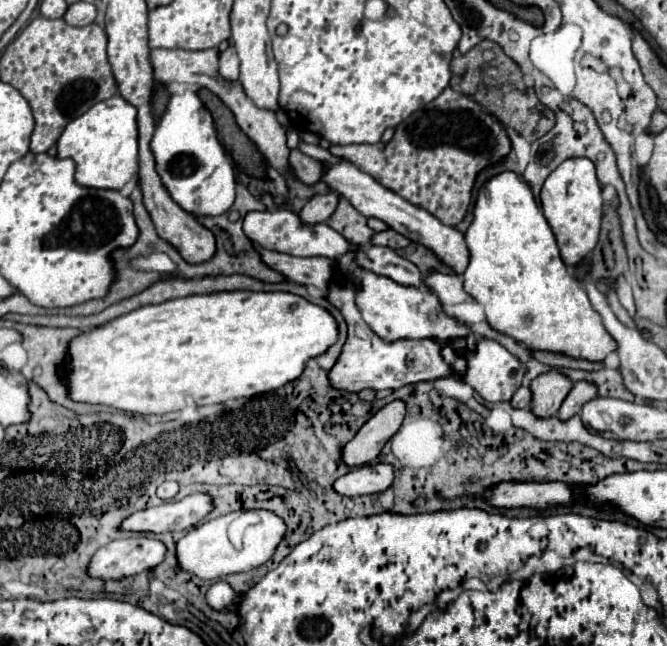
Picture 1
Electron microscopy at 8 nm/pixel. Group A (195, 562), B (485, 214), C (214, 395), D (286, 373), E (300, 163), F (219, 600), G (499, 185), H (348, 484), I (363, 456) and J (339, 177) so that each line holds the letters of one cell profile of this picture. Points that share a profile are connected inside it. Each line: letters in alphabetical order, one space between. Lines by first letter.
A
B G
C D
E
F
H
I
J

